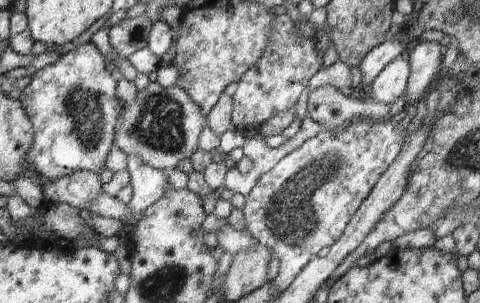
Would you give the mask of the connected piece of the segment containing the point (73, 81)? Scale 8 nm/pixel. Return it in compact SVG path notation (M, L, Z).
M88 42L61 55L53 64L37 70L32 78L19 98L34 130L32 146L26 156L28 168L50 182L78 171L98 173L112 148L120 110L125 105L116 97L117 77L108 61L93 42Z

